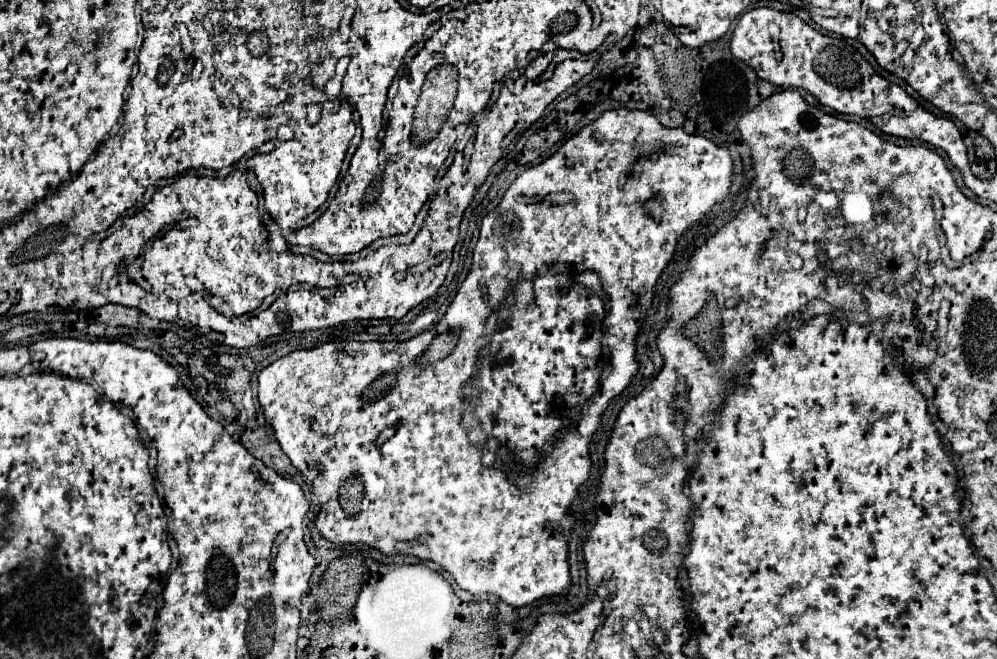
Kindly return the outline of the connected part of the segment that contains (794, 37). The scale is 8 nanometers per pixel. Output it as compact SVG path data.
M769 7L747 11L733 31L731 53L751 65L763 81L779 87L801 87L815 95L821 105L827 105L839 113L861 115L887 135L917 139L941 147L949 155L949 161L961 171L963 181L981 181L969 171L967 149L953 121L925 111L905 93L905 89L877 75L855 47L841 37L819 33L795 13L783 13Z

